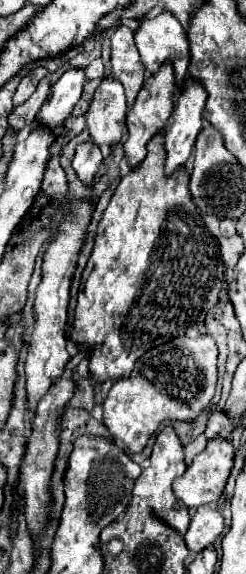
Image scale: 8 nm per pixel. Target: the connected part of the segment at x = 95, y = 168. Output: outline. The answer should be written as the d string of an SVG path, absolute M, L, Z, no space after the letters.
M81 143L77 147L75 159L73 159L73 169L75 169L77 179L85 187L91 187L95 183L101 165L103 165L103 155L101 155L99 147L95 147L93 143Z

